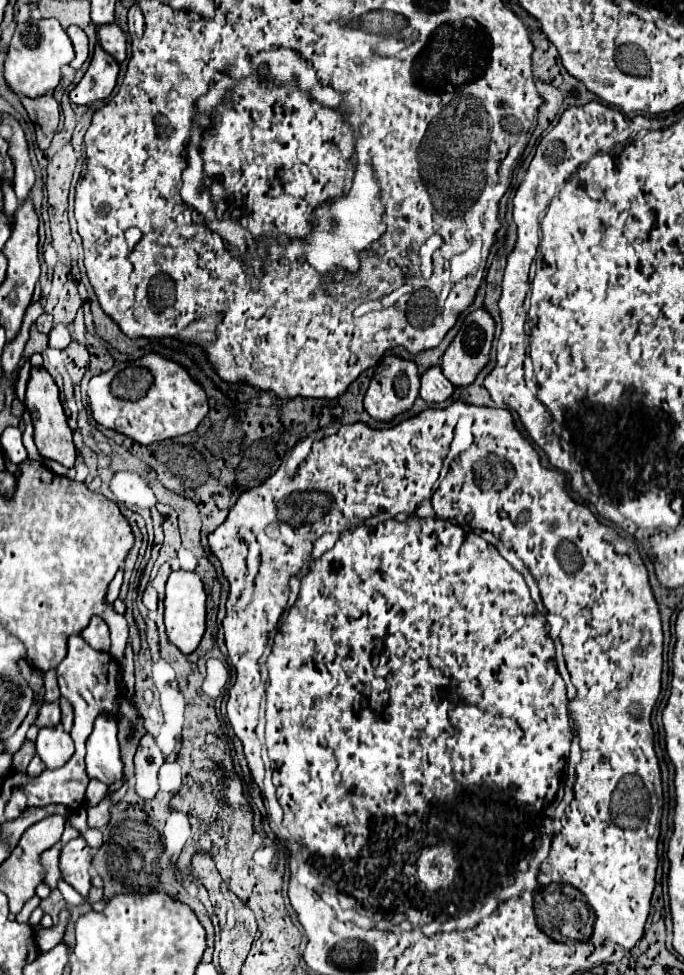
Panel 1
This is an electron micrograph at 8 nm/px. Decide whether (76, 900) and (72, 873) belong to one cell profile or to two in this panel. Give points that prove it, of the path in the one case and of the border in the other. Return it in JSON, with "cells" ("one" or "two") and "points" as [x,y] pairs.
{"cells":"two","points":[[61,879],[67,885],[72,886],[85,899]]}

